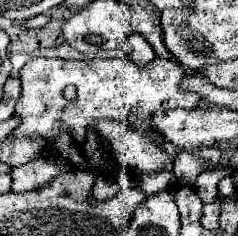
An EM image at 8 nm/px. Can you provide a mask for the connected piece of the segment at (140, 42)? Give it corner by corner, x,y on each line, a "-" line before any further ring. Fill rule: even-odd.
137,33
129,35
129,39
123,43
123,49
133,59
133,63
137,63
139,67
145,67
145,63
155,59
153,47
141,35
137,35

